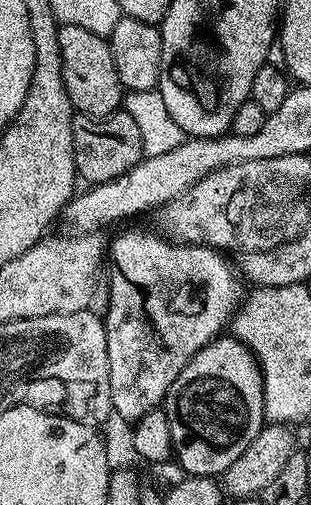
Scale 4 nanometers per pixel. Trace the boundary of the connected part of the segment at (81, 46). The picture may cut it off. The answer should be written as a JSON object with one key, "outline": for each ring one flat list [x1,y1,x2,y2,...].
{"outline":[[63,25,58,32,58,49,62,49,62,81,66,81,66,93,79,114,106,117,121,110,126,92,120,85,105,36,90,33,90,29,82,29,82,25]]}

